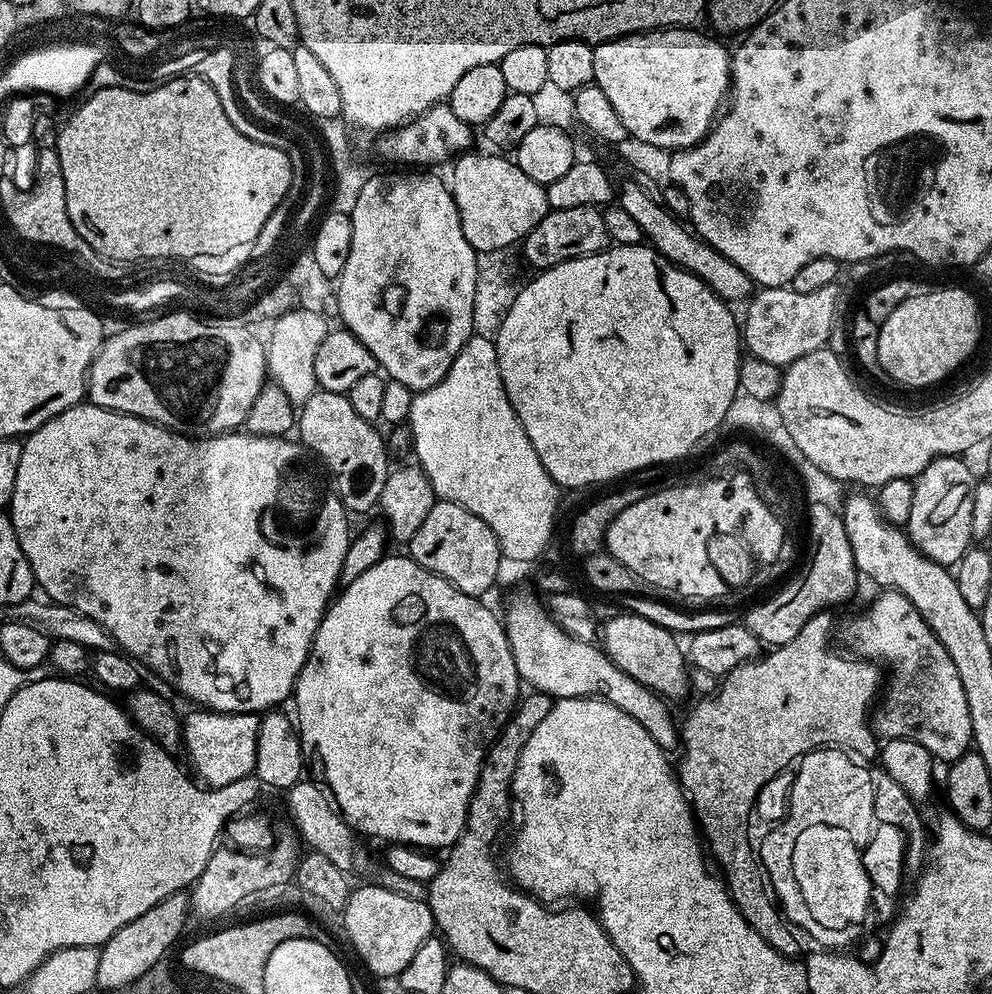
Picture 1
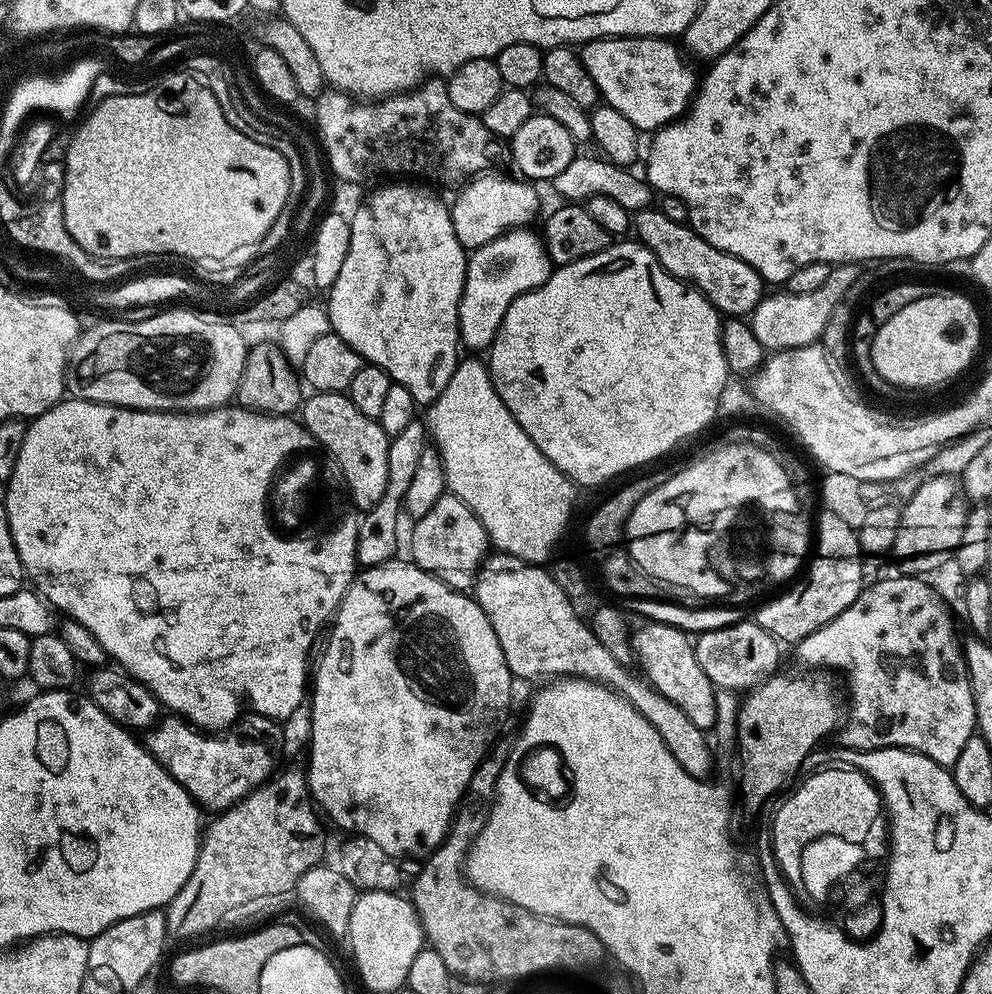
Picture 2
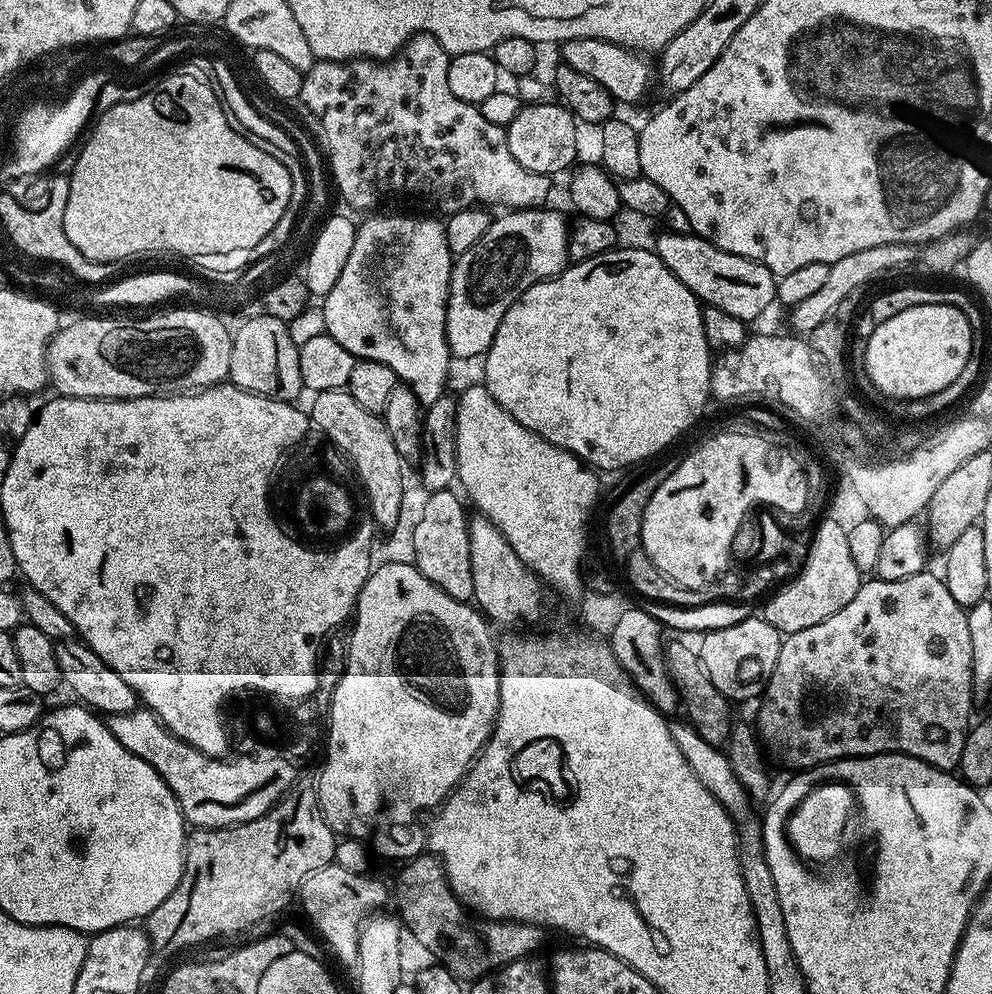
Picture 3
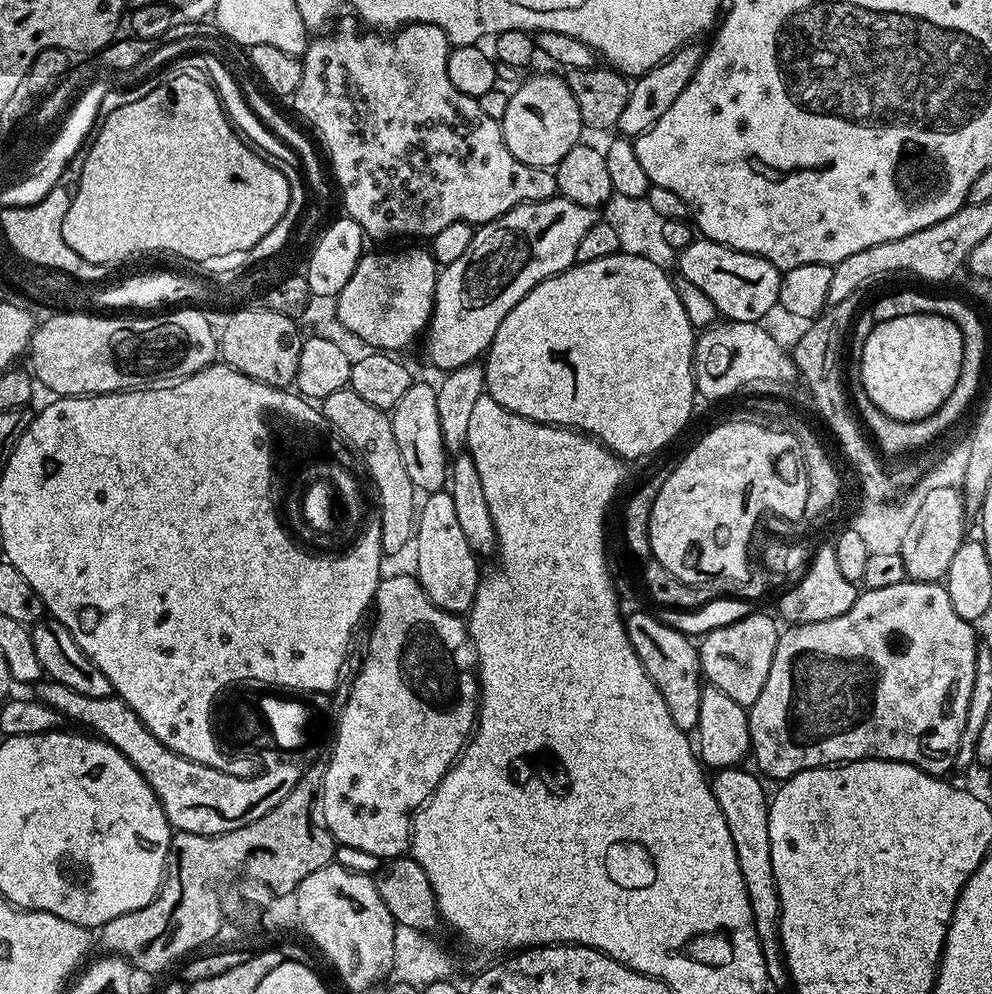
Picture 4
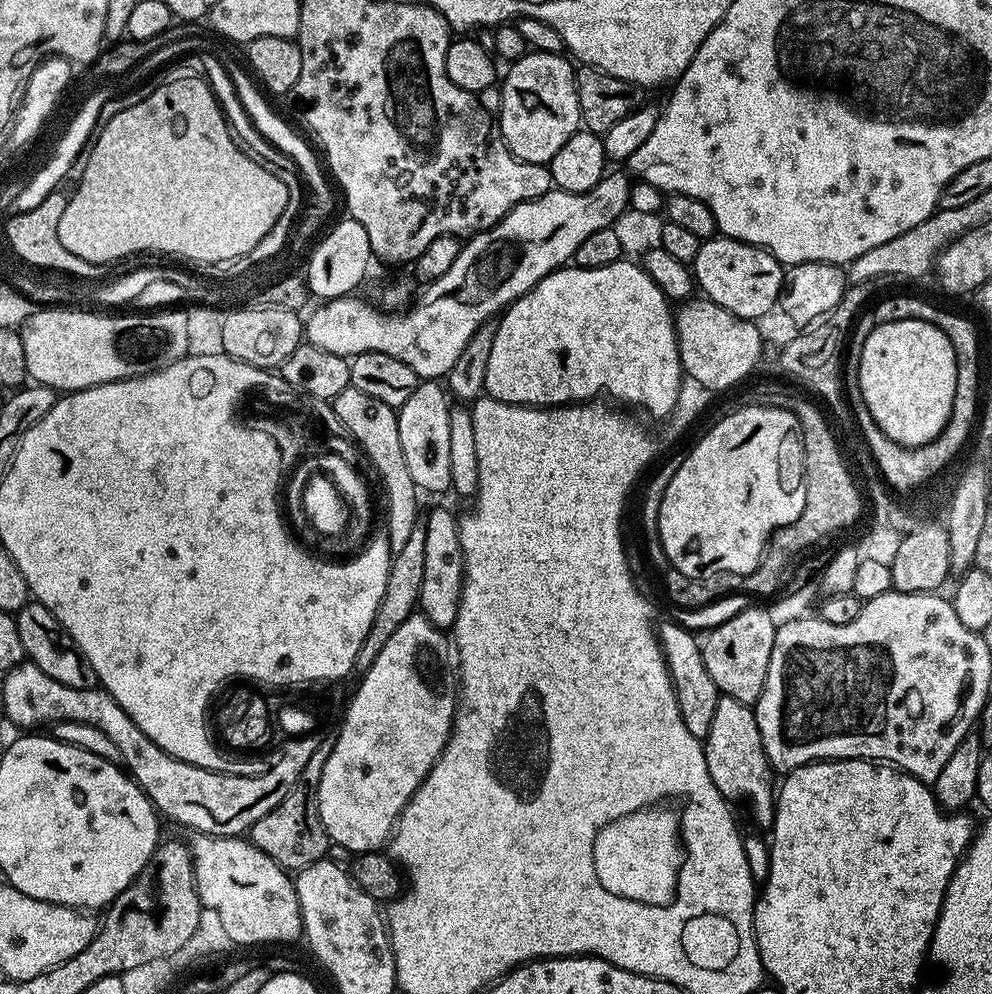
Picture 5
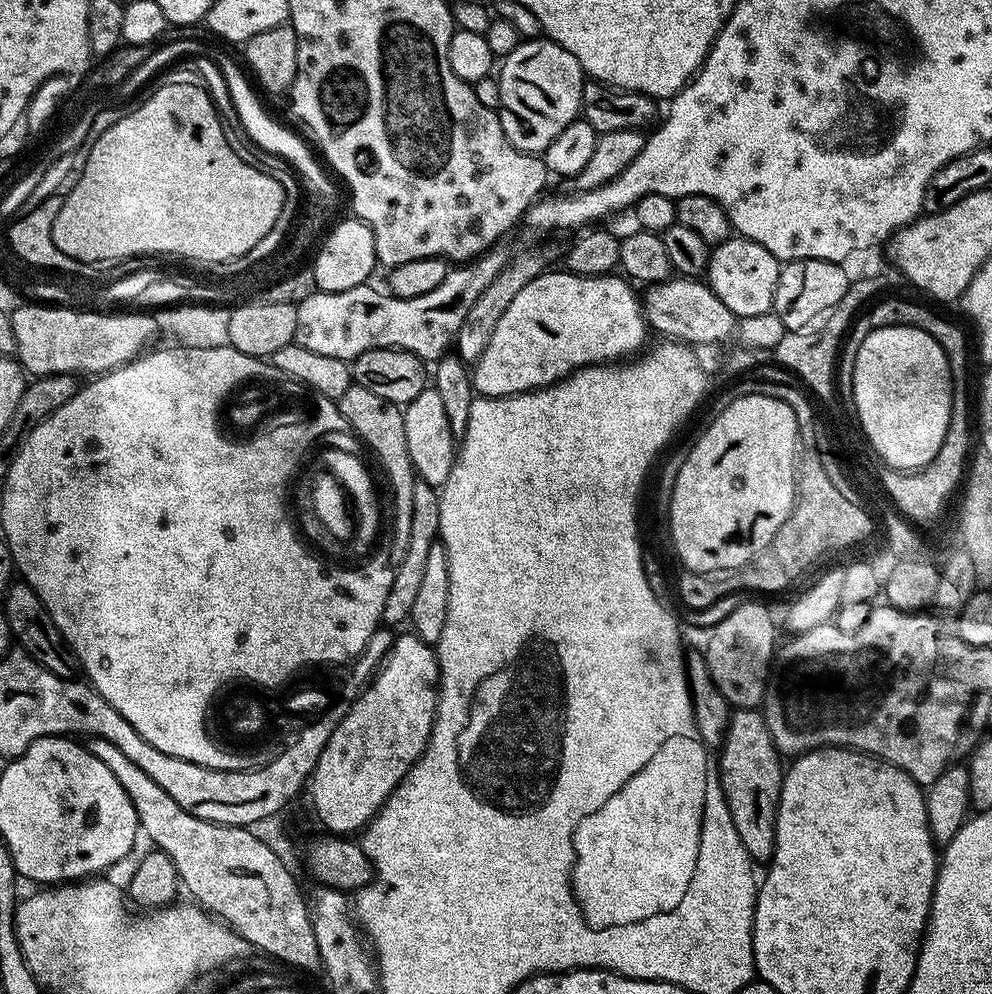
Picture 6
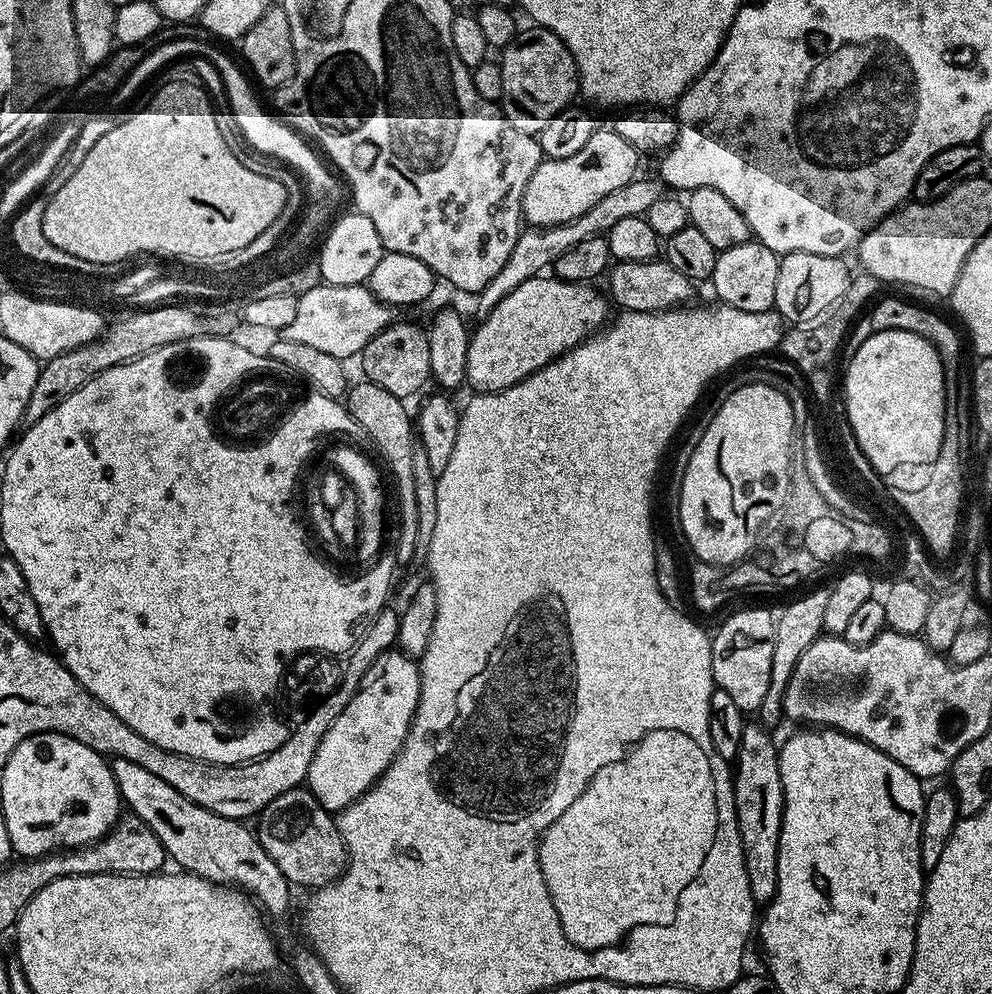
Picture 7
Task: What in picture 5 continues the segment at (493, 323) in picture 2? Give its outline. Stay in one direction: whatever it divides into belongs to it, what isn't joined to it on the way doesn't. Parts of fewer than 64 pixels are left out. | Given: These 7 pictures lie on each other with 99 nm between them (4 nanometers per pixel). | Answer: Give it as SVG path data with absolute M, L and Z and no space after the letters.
M609 171L600 179L598 186L594 186L594 190L586 190L582 194L553 190L539 196L537 200L528 200L510 210L510 214L506 214L506 218L499 220L494 227L471 237L461 247L458 258L454 258L454 266L450 266L450 270L446 270L442 278L431 281L425 287L428 289L417 298L416 305L414 300L411 307L399 312L381 310L375 303L372 305L359 300L359 295L356 294L325 300L316 306L320 308L313 307L307 313L307 343L345 358L367 352L390 354L390 358L406 362L406 366L410 366L410 370L414 370L421 381L447 377L454 362L458 362L461 357L462 350L466 350L466 342L470 342L476 331L493 319L492 315L495 317L501 310L507 309L513 300L525 296L542 278L546 278L557 268L565 267L575 257L578 246L582 246L582 242L586 242L586 237L594 234L594 230L613 227L619 215L630 208L629 187L629 181L626 182L618 173Z

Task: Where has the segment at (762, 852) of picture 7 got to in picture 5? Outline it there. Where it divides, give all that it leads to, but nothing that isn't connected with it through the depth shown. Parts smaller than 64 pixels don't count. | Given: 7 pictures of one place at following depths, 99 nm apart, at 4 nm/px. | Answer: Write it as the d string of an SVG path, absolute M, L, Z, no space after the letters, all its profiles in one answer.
M721 695L718 707L714 710L714 718L710 721L710 734L702 743L706 770L725 800L748 804L753 822L764 828L760 830L771 829L776 815L774 784L772 788L774 769L764 753L762 733L758 730L758 718L753 705L738 702L738 698Z

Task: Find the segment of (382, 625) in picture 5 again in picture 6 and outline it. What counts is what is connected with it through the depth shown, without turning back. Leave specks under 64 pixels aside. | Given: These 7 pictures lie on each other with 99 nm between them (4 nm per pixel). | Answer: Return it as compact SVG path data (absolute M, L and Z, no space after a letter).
M417 478L414 482L414 494L410 506L410 543L406 546L406 555L402 562L395 565L390 590L386 594L386 602L382 602L381 621L388 626L405 623L410 609L414 607L414 598L418 594L418 585L422 582L422 573L426 571L426 557L430 555L430 546L438 542L440 523L442 522L442 506L440 493L433 485Z

